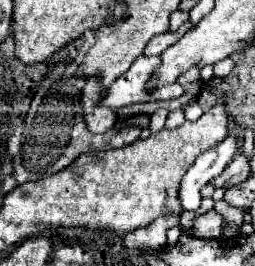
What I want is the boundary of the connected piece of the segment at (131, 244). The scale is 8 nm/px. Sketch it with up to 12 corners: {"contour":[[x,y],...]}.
{"contour":[[162,214],[148,226],[124,236],[126,248],[166,246],[168,228],[178,216]]}

